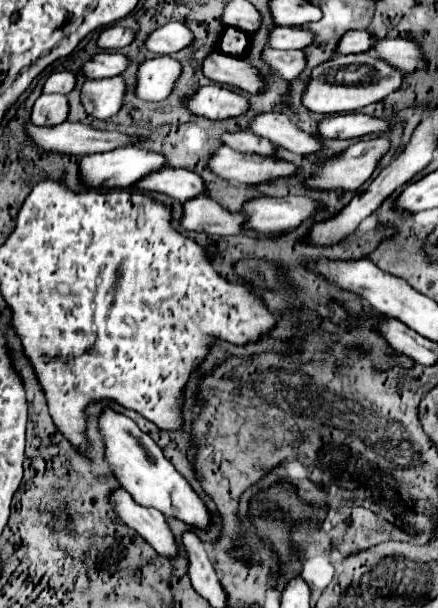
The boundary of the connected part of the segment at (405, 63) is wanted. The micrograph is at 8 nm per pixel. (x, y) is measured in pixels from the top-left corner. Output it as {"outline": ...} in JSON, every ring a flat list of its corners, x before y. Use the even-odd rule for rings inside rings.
{"outline":[[402,38,376,40,372,44,372,50,378,54,380,60,388,62,392,68,398,68,400,72,412,72,422,66,422,52,410,40,402,40]]}

